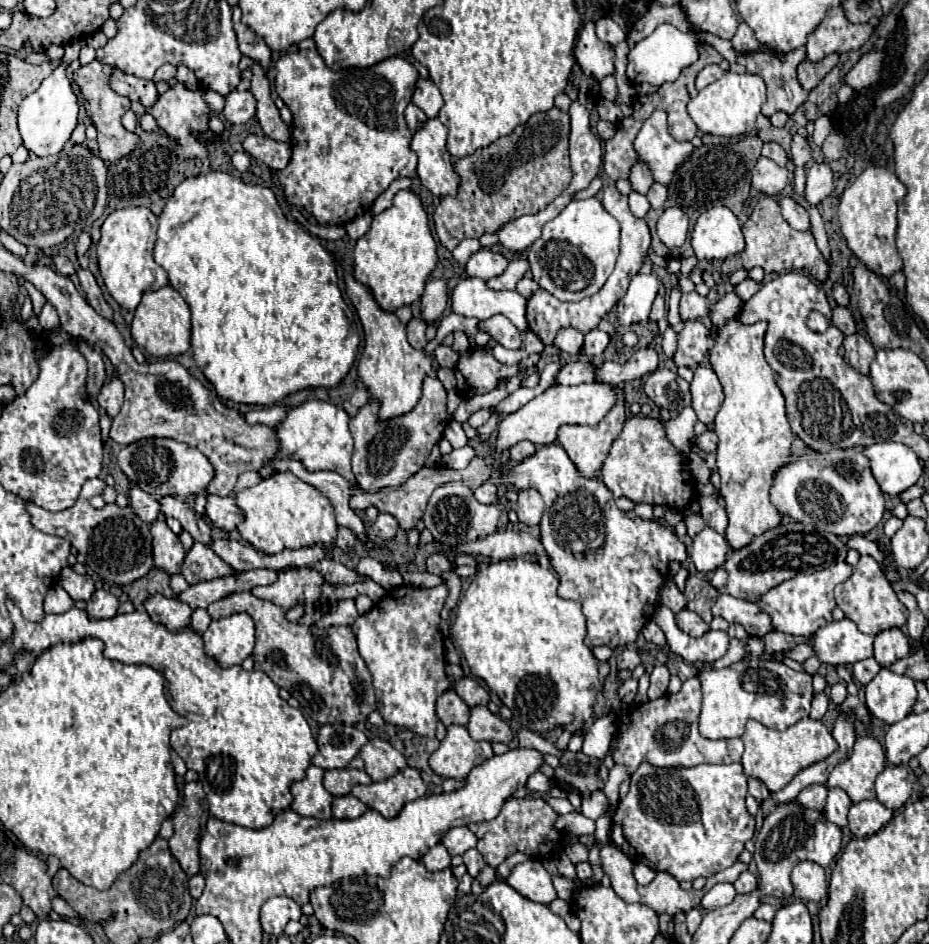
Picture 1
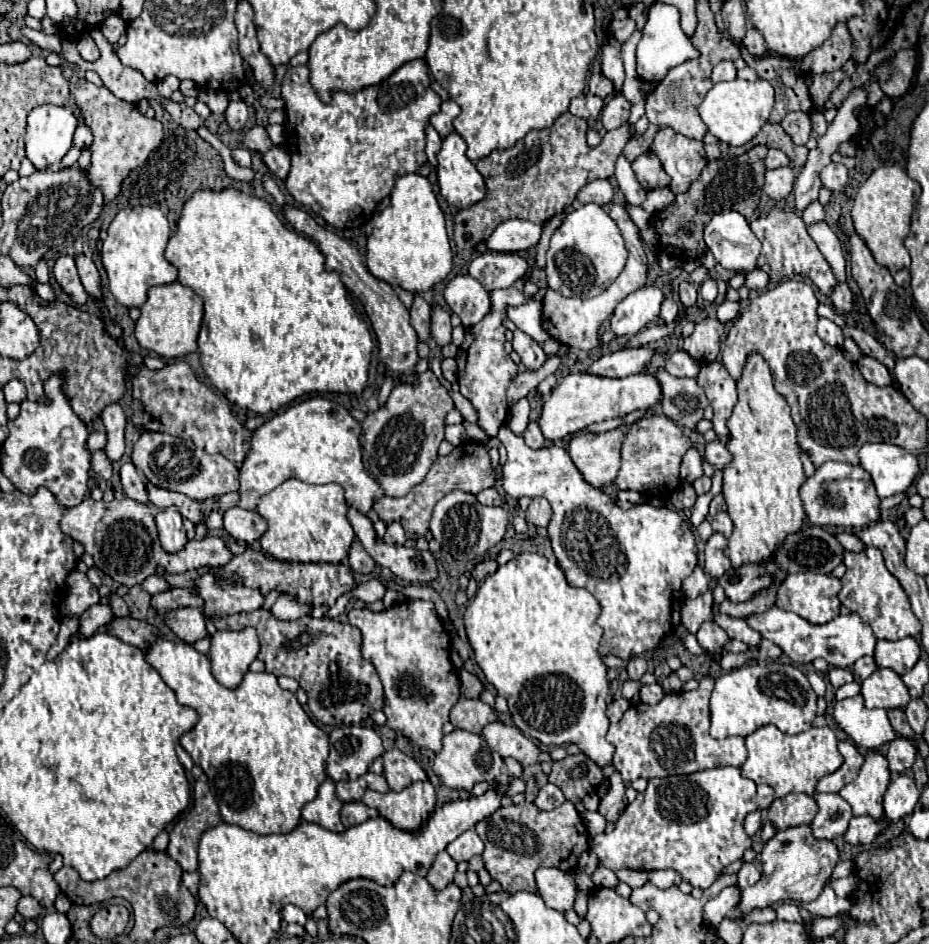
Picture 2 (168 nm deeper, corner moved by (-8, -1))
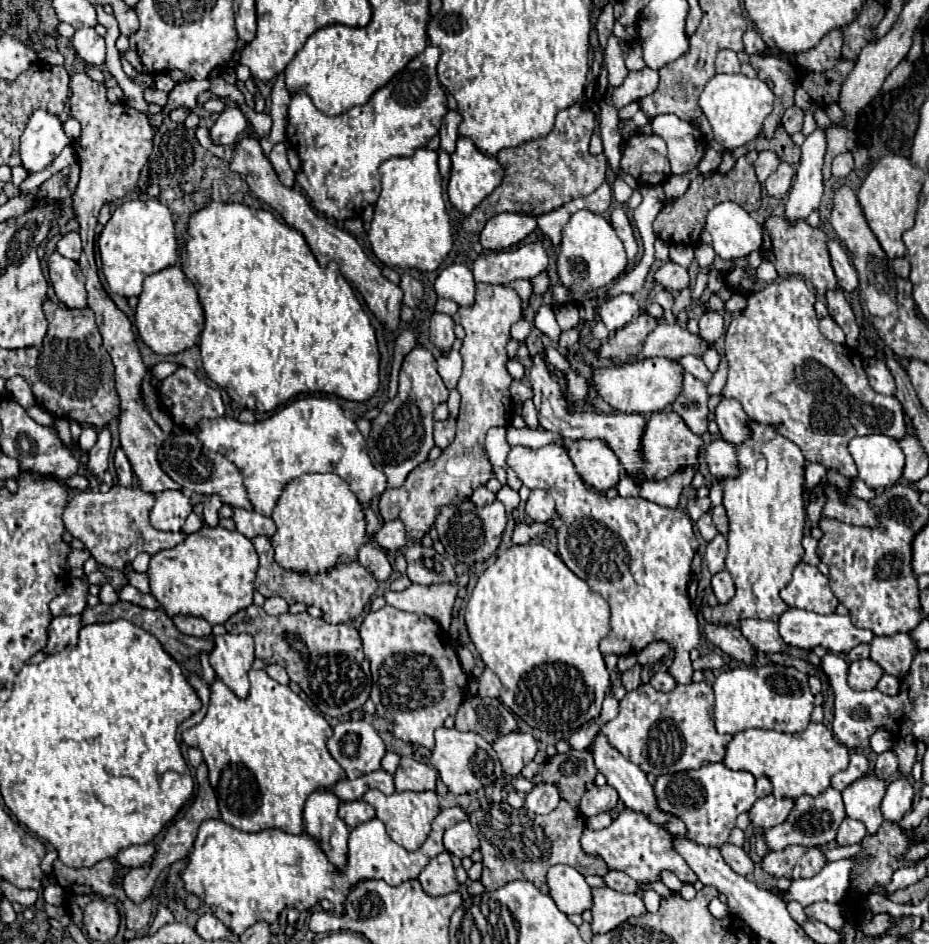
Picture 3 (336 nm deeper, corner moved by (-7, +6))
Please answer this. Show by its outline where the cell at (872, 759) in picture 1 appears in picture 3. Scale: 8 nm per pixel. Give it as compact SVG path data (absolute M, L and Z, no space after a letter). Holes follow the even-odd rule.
M874 774L856 780L842 792L848 818L860 820L866 826L868 834L876 834L880 824L884 822L880 814L880 800L884 792L886 782Z

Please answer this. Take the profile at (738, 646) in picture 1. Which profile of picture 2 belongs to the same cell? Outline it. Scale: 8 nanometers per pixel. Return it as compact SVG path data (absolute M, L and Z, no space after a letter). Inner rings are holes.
M707 675L699 681L695 691L665 695L657 705L631 705L621 721L611 725L607 741L615 745L613 767L623 775L625 783L631 783L639 777L669 777L723 765L741 767L745 763L747 747L743 737L727 737L725 741L717 741L709 735L709 697L713 683L715 679Z

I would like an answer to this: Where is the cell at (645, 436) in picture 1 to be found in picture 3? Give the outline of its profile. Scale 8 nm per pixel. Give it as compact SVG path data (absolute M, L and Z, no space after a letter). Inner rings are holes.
M674 410L654 412L646 424L646 432L642 438L644 468L642 468L642 476L638 478L638 482L642 482L642 480L664 480L684 466L694 466L698 462L702 444L704 444L702 436L694 434Z

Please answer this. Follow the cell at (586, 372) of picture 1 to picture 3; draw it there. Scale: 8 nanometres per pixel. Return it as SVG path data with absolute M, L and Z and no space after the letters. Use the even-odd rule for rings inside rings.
M662 322L646 340L642 352L638 358L654 358L654 356L664 356L664 358L680 358L686 354L702 356L712 344L706 344L700 336L688 332L686 328L678 324L666 324Z

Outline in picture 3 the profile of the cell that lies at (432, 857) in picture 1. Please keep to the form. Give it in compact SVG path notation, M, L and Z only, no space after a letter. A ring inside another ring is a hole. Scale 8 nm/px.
M448 852L432 858L430 864L420 872L418 880L428 896L446 896L446 894L458 890L454 866L450 862Z

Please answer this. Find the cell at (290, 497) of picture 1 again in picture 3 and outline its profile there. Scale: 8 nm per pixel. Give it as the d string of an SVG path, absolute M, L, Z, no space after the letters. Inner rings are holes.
M302 474L292 480L280 496L272 520L278 528L272 536L276 562L286 570L302 574L322 574L340 562L358 560L358 548L372 538L366 532L358 498L336 474Z

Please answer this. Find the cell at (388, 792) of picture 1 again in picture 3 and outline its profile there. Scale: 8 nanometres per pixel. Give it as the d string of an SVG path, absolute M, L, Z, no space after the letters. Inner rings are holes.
M368 790L364 794L364 800L376 810L376 818L384 822L390 838L410 852L418 850L426 842L426 836L430 834L430 824L440 812L438 798L434 792L420 792L420 794L416 794L416 792L400 792L400 794L394 792L390 796L384 796L380 790Z

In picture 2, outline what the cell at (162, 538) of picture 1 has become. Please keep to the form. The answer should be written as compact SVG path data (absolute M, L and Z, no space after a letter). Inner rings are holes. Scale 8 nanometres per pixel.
M175 507L157 513L155 517L159 529L159 541L167 553L181 551L187 545L187 535L183 529L183 519Z

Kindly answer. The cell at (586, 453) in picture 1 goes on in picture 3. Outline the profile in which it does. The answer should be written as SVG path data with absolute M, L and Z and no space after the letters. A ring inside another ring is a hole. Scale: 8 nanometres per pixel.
M578 440L568 446L568 456L574 462L580 478L598 492L618 484L622 464L602 440Z

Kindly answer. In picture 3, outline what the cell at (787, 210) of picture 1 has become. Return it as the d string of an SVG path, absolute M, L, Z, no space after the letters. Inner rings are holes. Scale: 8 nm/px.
M828 240L828 248L830 248L832 266L834 266L840 288L844 292L854 292L858 288L858 274L856 274L854 266L850 264L850 258L848 258L846 250L842 248L840 242L834 242L834 240Z

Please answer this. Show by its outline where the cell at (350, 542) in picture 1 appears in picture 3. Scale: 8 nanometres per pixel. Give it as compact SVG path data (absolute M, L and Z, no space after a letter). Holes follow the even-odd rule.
M372 542L364 544L360 548L360 554L358 554L358 562L370 570L370 574L376 578L376 580L388 580L390 574L392 574L392 564L388 562L388 556L376 548Z

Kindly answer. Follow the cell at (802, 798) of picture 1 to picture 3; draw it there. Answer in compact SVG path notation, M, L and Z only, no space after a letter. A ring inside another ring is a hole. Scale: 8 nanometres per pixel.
M770 794L770 796L758 798L754 802L754 806L748 810L748 816L750 816L750 822L758 830L764 830L764 828L772 828L772 826L782 824L788 818L792 806L794 806L792 800L786 800L786 798L784 800L776 800Z

